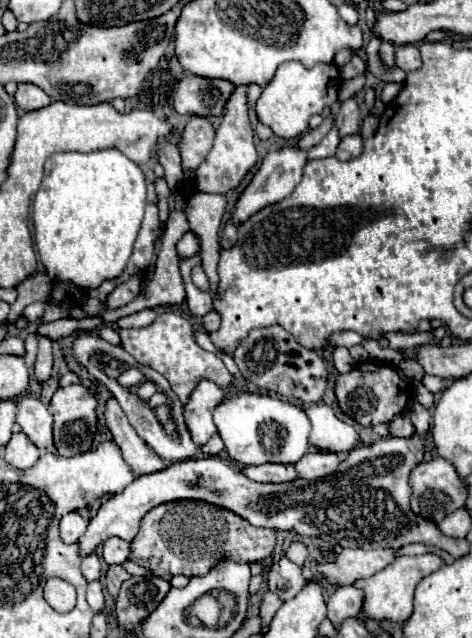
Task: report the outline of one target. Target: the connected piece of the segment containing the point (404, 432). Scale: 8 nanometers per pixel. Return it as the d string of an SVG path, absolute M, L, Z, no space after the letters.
M399 414L399 416L395 416L395 420L391 420L389 434L399 436L399 438L411 438L417 434L417 430L415 430L415 426L407 414Z

